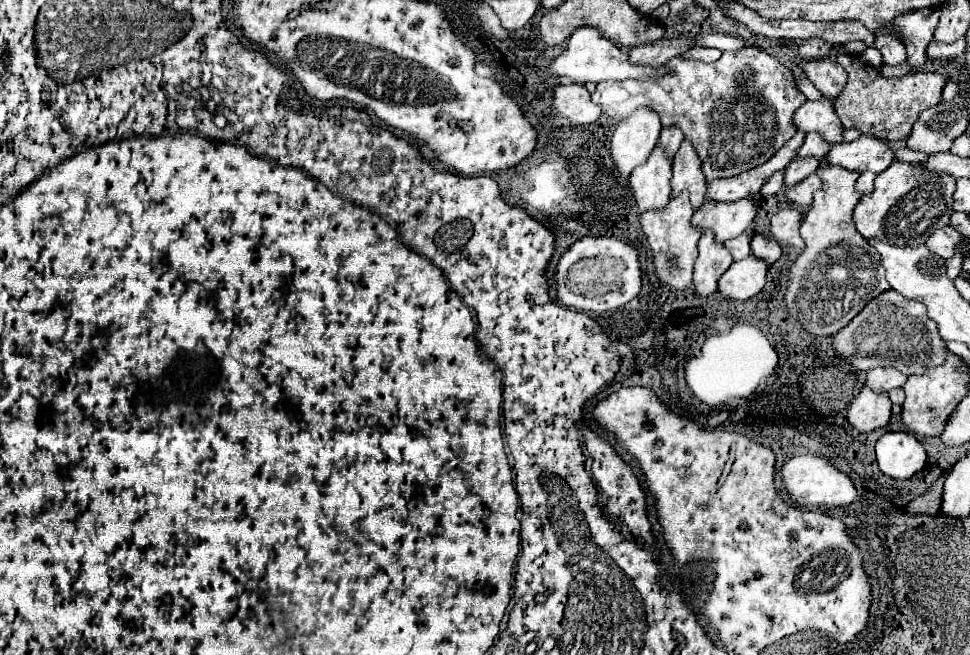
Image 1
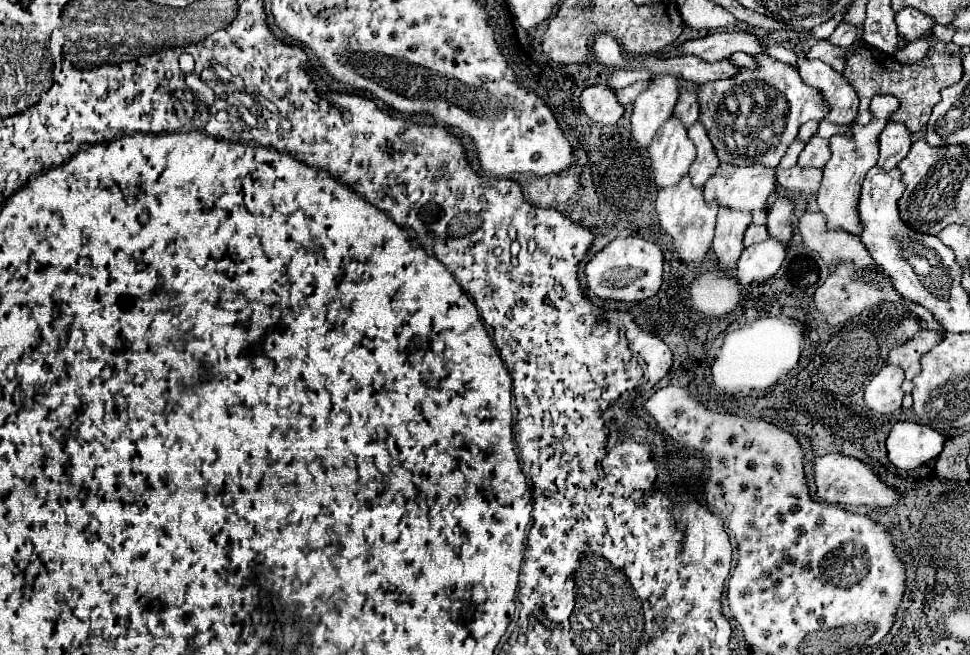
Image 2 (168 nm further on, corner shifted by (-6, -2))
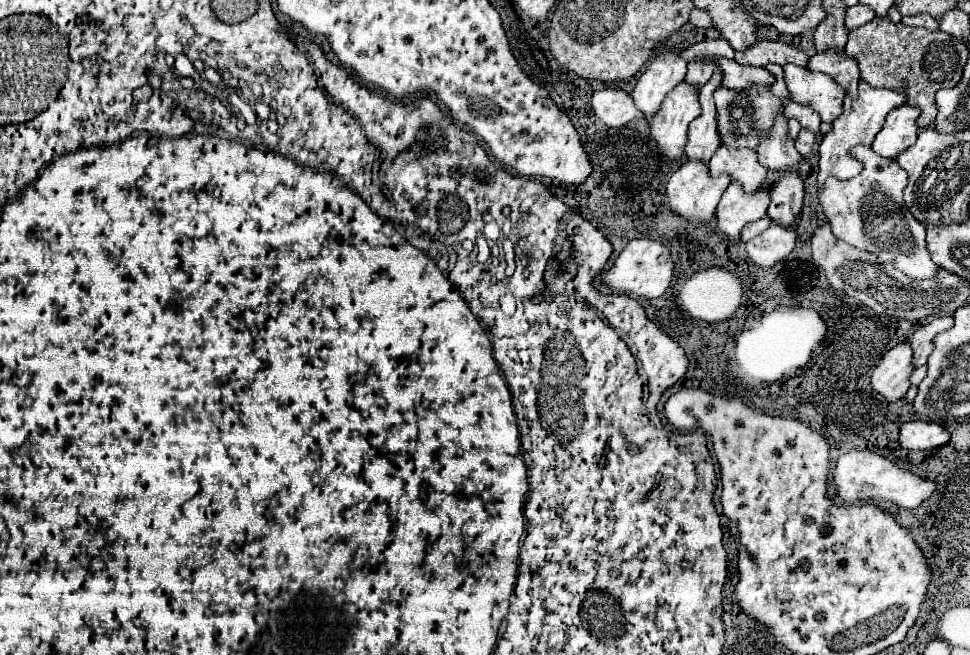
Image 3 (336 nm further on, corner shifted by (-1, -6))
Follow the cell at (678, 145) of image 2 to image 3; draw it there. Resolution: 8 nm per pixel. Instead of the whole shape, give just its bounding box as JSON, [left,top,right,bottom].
[650,81,700,159]

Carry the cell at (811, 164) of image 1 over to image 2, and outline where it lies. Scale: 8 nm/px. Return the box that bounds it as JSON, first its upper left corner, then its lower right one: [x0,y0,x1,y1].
[799,137,829,169]

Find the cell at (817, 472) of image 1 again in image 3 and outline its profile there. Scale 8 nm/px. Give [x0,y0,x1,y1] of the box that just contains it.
[834,451,936,509]

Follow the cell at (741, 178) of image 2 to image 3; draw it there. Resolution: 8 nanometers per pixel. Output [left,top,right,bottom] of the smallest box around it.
[710,145,766,193]

